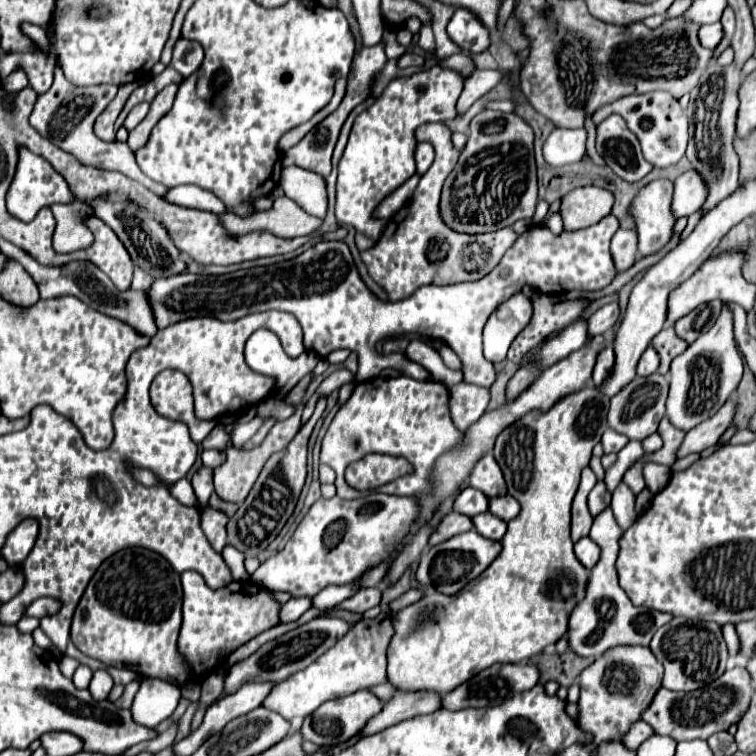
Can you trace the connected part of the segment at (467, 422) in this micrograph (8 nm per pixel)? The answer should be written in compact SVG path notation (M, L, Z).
M465 381L451 387L449 395L451 419L459 431L467 431L473 423L477 423L477 419L485 413L491 399L487 387L469 385Z

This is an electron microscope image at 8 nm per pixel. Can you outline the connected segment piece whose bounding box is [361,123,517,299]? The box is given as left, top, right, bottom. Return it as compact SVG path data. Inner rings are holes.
M427 123L415 131L417 139L429 141L435 147L435 161L409 199L409 215L391 223L391 227L383 233L383 237L367 251L361 253L369 275L389 293L389 299L405 299L415 293L421 285L451 285L461 281L477 281L491 273L505 251L517 239L517 233L507 227L495 233L483 235L465 235L449 229L439 217L439 193L443 181L453 171L459 151L453 147L451 129L445 123Z

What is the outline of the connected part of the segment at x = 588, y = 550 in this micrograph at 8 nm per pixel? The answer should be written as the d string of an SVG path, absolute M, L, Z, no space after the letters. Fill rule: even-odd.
M583 537L581 541L575 543L575 555L587 569L593 569L599 559L599 547L589 537Z

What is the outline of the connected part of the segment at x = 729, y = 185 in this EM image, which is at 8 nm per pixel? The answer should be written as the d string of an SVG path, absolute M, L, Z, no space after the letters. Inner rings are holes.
M733 61L729 67L711 65L703 71L697 87L691 91L691 101L687 107L689 115L689 147L687 147L687 159L693 163L693 167L705 177L709 185L709 197L703 205L703 211L707 213L711 207L715 207L719 201L723 201L729 193L733 193L739 185L739 159L733 149L735 139L735 121L737 121L737 91L743 83L743 69L745 63Z

